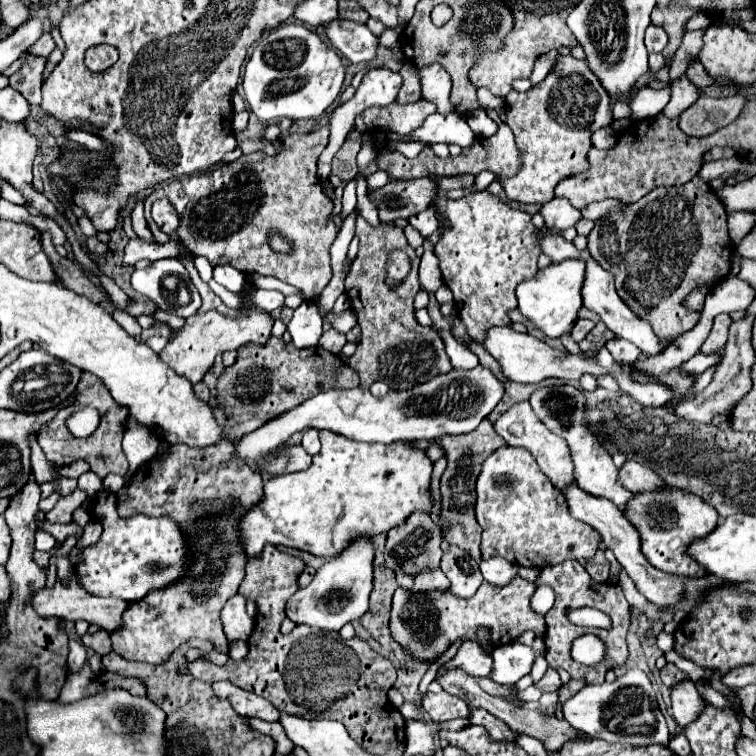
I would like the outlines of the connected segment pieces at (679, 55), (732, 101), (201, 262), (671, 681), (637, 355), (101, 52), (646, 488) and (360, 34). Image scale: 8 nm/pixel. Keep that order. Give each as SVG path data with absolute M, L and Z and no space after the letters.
M707 28L703 30L693 30L693 32L687 32L683 36L683 42L679 46L679 50L675 52L673 56L673 62L671 62L671 72L669 72L669 78L675 80L675 74L679 72L685 72L689 62L697 60L701 48L703 48L703 34L705 34Z
M701 96L693 106L681 114L679 128L689 136L709 136L733 122L743 110L745 98L709 98Z
M195 258L195 268L199 270L203 282L209 282L213 278L213 266L205 258Z
M667 664L663 670L661 670L661 680L667 688L673 688L677 682L683 682L683 680L689 680L689 676L685 672L681 672L675 664Z
M613 338L613 340L609 340L605 346L607 346L609 352L613 354L613 358L619 360L619 362L631 364L631 362L637 362L637 360L643 360L643 358L645 358L645 354L643 354L635 344L631 344L631 342L627 342L627 340L621 340L621 338Z
M101 44L91 48L91 72L101 72L111 68L119 58L119 52L113 46Z
M627 460L623 464L623 468L619 470L619 480L633 494L637 494L637 492L655 492L655 490L667 488L667 484L661 480L661 476L657 476L645 464L639 464L639 462L633 462L633 460Z
M333 20L325 26L329 42L353 64L365 64L375 58L379 38L365 26L349 20Z

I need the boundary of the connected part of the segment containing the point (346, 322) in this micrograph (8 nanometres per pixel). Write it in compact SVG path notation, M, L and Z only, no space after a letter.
M329 310L325 314L325 318L331 322L331 326L343 334L347 334L355 324L357 324L357 318L355 318L355 312L353 310L345 310L341 314L335 314L333 310Z

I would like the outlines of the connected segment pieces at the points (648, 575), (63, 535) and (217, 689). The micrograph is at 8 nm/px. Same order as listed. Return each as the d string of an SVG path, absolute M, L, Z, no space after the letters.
M571 484L563 492L563 496L565 496L567 504L569 504L569 512L571 512L573 518L583 520L583 522L591 524L595 530L599 530L605 548L609 548L615 554L615 558L619 560L619 564L625 568L625 572L629 574L629 578L635 582L637 590L649 602L653 602L659 608L671 608L671 606L675 606L675 604L679 604L683 600L685 588L683 588L681 578L673 576L673 574L667 574L667 572L661 572L659 568L653 568L653 564L649 564L645 560L645 556L641 552L641 538L639 538L637 528L633 528L633 524L629 524L629 520L625 518L625 514L613 502L609 502L605 498L589 496L581 488L577 488L577 484Z
M43 520L41 530L49 532L55 540L63 542L63 540L67 540L67 536L69 536L69 534L77 534L77 532L79 532L79 526L77 526L77 524L73 524L73 522L71 522L71 524L49 524L47 520Z
M215 682L213 684L213 692L217 698L225 698L231 702L233 710L241 716L255 716L267 722L279 722L279 710L265 698L253 694L253 692L245 692L243 688L237 688L231 682Z

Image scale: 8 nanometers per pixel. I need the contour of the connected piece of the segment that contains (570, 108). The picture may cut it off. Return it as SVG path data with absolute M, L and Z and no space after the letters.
M561 56L557 60L555 70L537 86L533 86L527 92L517 92L512 90L505 102L505 116L507 124L515 134L517 148L521 152L521 168L515 176L503 178L501 184L507 192L509 200L517 202L547 202L553 198L553 188L559 184L559 180L581 174L589 168L587 162L587 152L591 148L591 134L597 128L609 126L613 122L611 116L611 100L605 88L601 86L601 80L593 74L589 64L585 60L577 60L573 56Z

